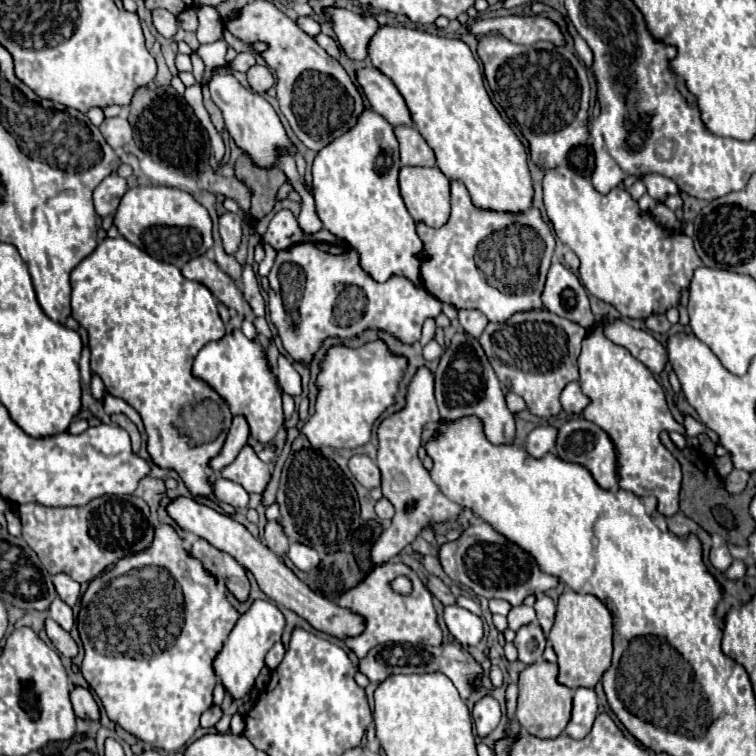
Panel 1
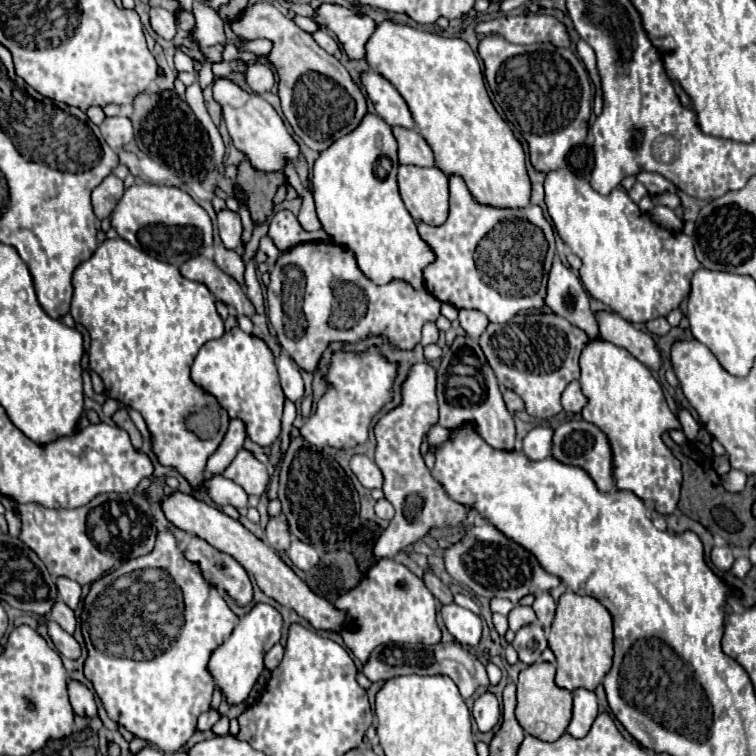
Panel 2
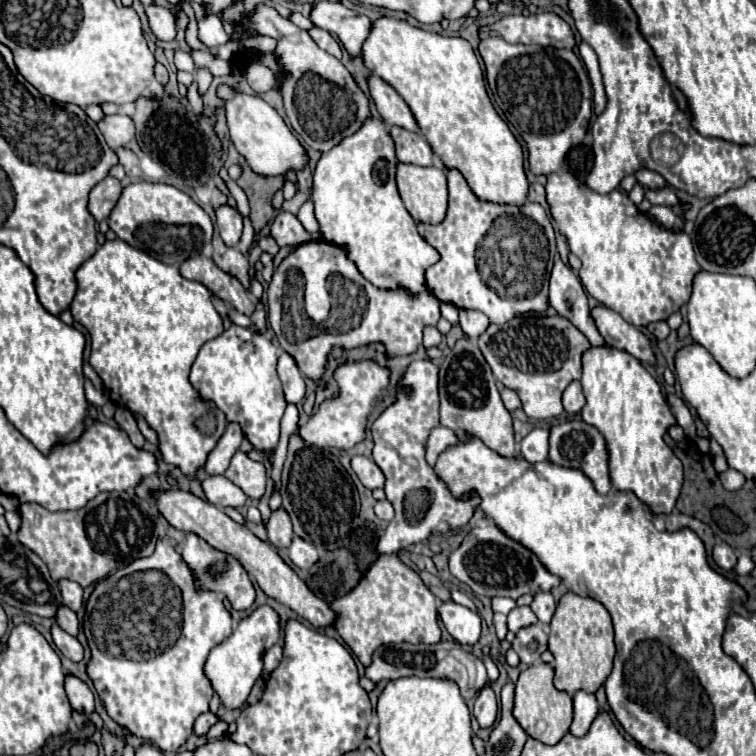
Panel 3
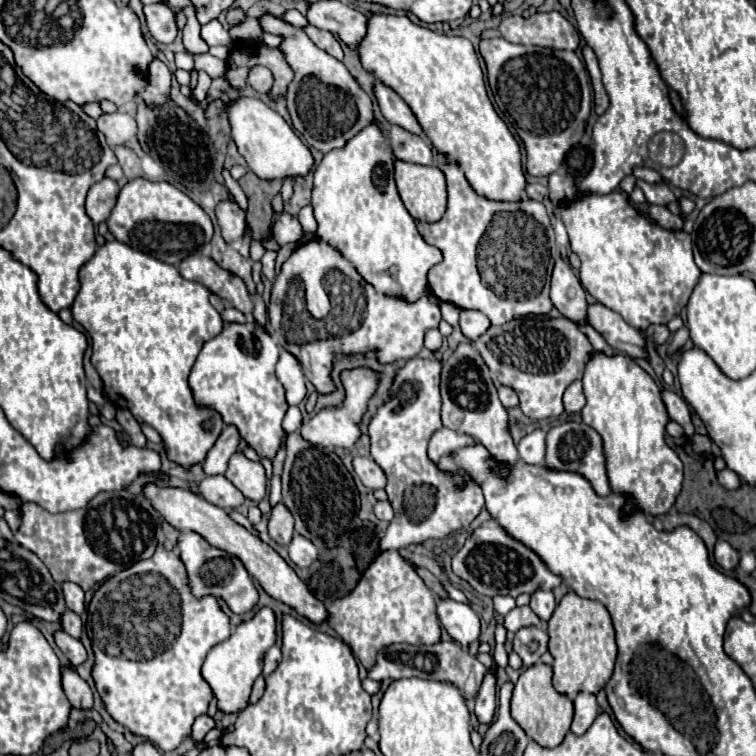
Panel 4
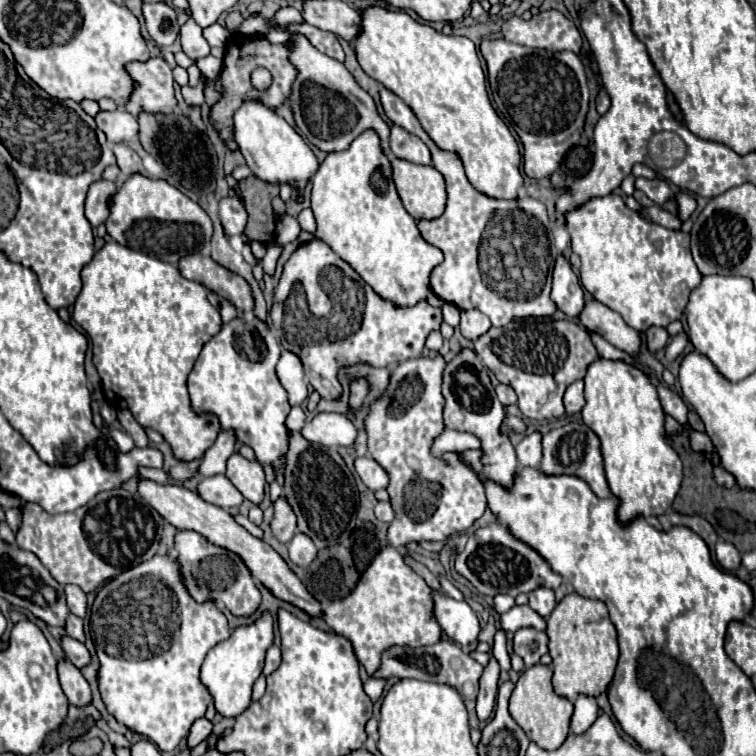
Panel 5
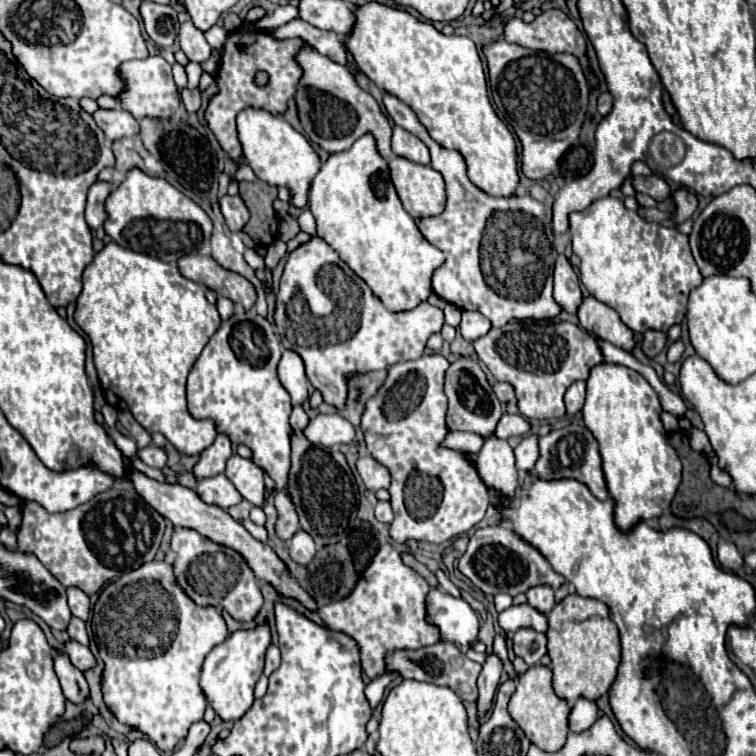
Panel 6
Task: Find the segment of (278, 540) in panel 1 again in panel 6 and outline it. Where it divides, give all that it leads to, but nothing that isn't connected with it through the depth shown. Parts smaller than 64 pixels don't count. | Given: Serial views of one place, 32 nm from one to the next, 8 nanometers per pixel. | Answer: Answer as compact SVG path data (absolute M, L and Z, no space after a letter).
M280 490L274 498L274 506L278 510L278 518L276 518L276 524L274 524L276 536L282 538L282 540L290 540L296 534L296 530L300 528L294 504L290 502L290 496L284 490Z

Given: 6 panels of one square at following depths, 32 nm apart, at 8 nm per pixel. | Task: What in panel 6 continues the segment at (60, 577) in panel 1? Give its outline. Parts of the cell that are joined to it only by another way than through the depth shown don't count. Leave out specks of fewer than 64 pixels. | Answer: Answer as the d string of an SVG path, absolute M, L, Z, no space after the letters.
M76 586L66 588L66 594L68 594L68 606L70 606L72 616L88 620L88 616L90 616L90 600L88 600L88 596Z

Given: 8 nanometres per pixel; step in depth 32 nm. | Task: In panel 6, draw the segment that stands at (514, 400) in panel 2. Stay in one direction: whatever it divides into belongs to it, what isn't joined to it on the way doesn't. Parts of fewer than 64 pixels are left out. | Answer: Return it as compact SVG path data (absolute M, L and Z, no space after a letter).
M500 382L500 384L496 384L496 386L494 386L494 392L496 392L498 400L500 400L500 402L504 402L504 404L514 400L514 388L512 388L510 384L502 384L502 382Z

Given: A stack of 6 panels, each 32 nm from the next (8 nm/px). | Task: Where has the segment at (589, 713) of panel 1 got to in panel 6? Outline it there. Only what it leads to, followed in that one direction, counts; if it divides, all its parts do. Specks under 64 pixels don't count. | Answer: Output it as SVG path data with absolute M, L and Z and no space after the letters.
M578 698L574 708L572 708L572 714L570 714L570 730L572 732L584 732L588 730L598 718L598 706L594 700L584 700L584 698Z

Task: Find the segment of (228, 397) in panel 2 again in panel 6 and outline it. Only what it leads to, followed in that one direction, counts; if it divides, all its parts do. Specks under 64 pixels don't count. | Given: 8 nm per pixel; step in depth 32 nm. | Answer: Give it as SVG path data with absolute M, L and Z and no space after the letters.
M244 312L234 314L228 322L222 322L204 346L188 376L188 410L194 418L216 420L218 432L226 434L234 444L246 444L254 452L254 462L268 470L278 488L284 488L290 468L292 428L288 416L292 404L276 376L280 352L280 340L266 318Z

